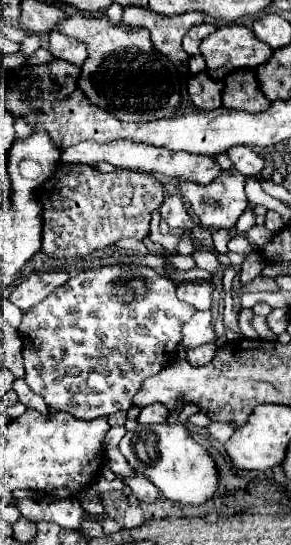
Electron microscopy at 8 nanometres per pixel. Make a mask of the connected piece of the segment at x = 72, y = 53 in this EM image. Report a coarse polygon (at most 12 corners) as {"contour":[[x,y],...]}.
{"contour":[[59,30],[49,34],[55,58],[81,66],[87,58],[85,44]]}

